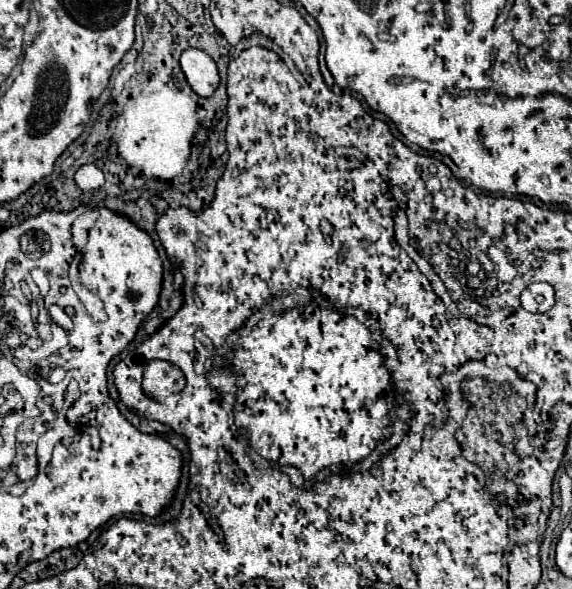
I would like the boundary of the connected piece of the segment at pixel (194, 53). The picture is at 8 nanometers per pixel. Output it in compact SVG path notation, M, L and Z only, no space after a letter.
M186 49L180 57L180 69L192 91L200 97L210 97L220 83L216 63L200 49Z

